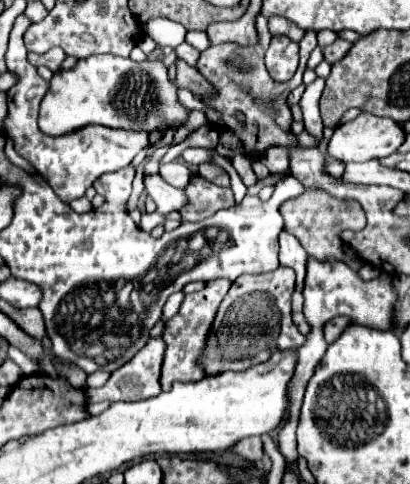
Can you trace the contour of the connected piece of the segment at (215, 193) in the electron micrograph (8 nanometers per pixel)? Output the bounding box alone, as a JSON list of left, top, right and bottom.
[178,173,234,221]

